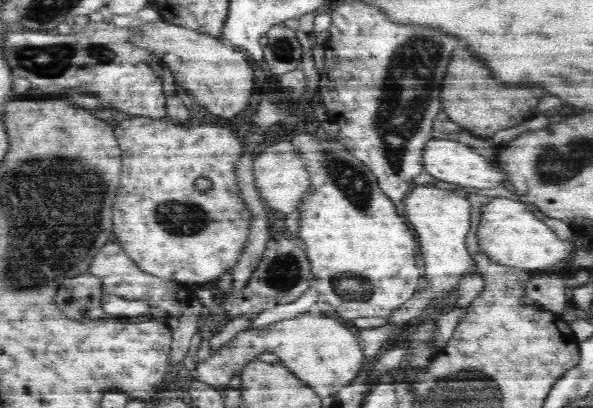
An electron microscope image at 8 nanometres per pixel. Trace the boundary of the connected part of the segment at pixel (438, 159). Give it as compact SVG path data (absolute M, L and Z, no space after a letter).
M432 137L425 143L422 150L422 165L424 171L431 174L435 180L457 184L466 188L495 189L495 187L503 187L503 183L507 179L501 168L475 152L475 148L461 142L438 137Z

